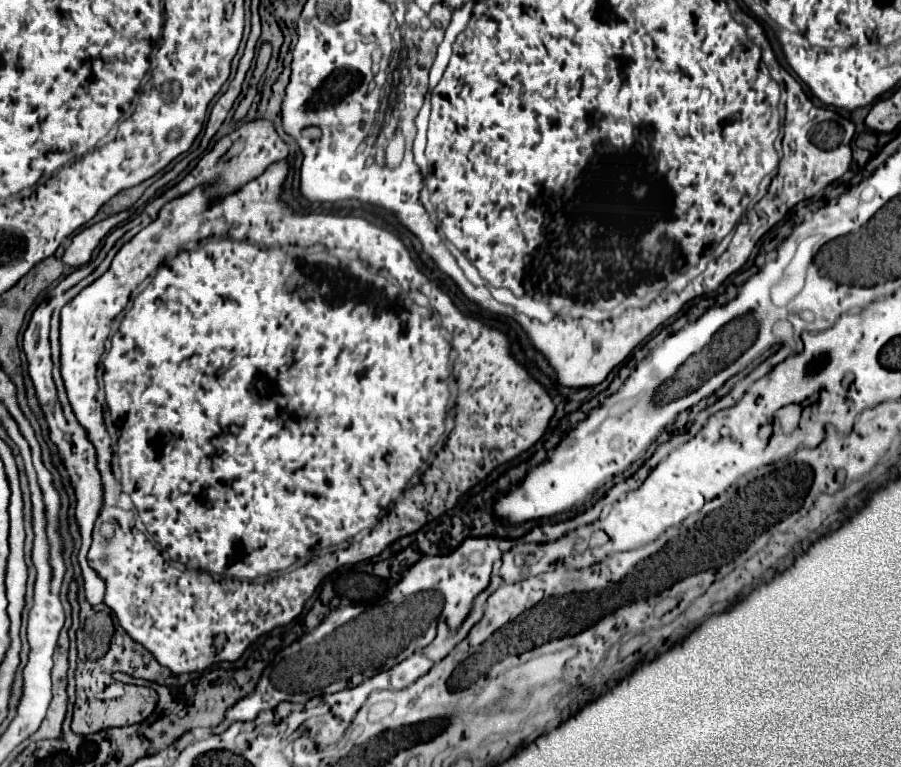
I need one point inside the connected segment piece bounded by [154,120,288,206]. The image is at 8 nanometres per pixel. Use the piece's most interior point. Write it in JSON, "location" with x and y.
{"location":[237,158]}

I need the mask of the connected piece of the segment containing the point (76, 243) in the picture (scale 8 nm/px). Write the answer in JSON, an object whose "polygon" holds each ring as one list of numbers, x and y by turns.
{"polygon":[[132,209,124,210,120,214,114,214,102,222,96,222,92,224,90,228,84,228,82,232,78,232,72,240,72,244,66,248,64,256,62,256,62,262,68,266,68,268,78,268,78,266,84,266,90,258,92,258,92,252,94,248,100,244,100,240,120,222,128,220,132,215]]}

